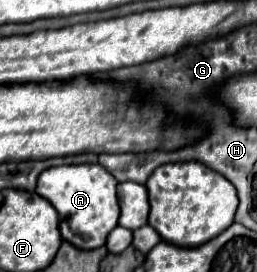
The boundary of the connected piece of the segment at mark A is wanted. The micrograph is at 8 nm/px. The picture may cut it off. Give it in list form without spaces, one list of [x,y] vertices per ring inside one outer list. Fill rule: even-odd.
[[[99,164],[47,168],[37,182],[37,194],[47,198],[59,212],[59,230],[63,240],[81,250],[103,246],[107,234],[119,224],[117,180]]]

